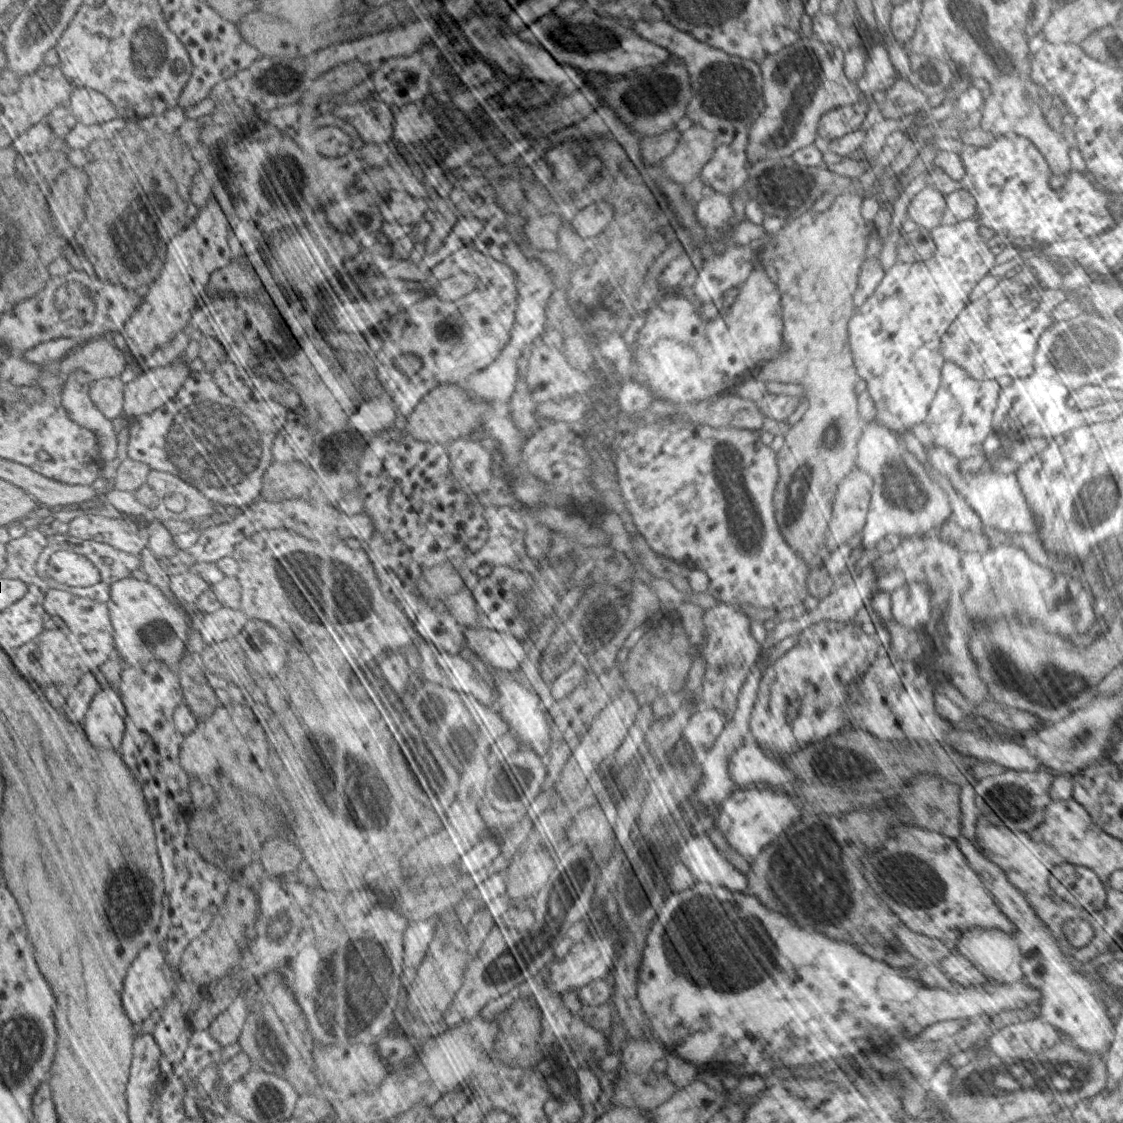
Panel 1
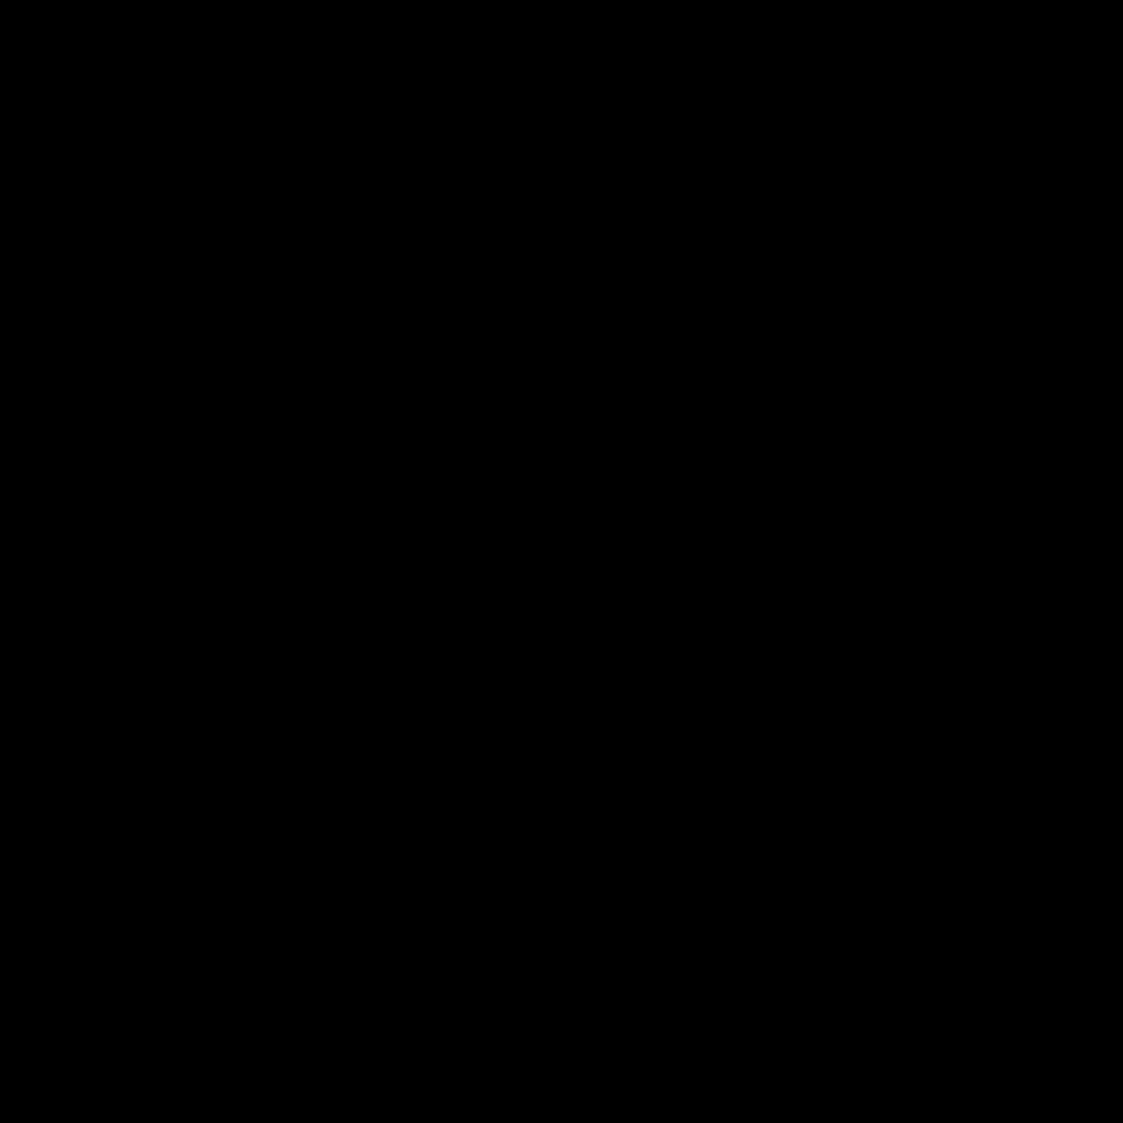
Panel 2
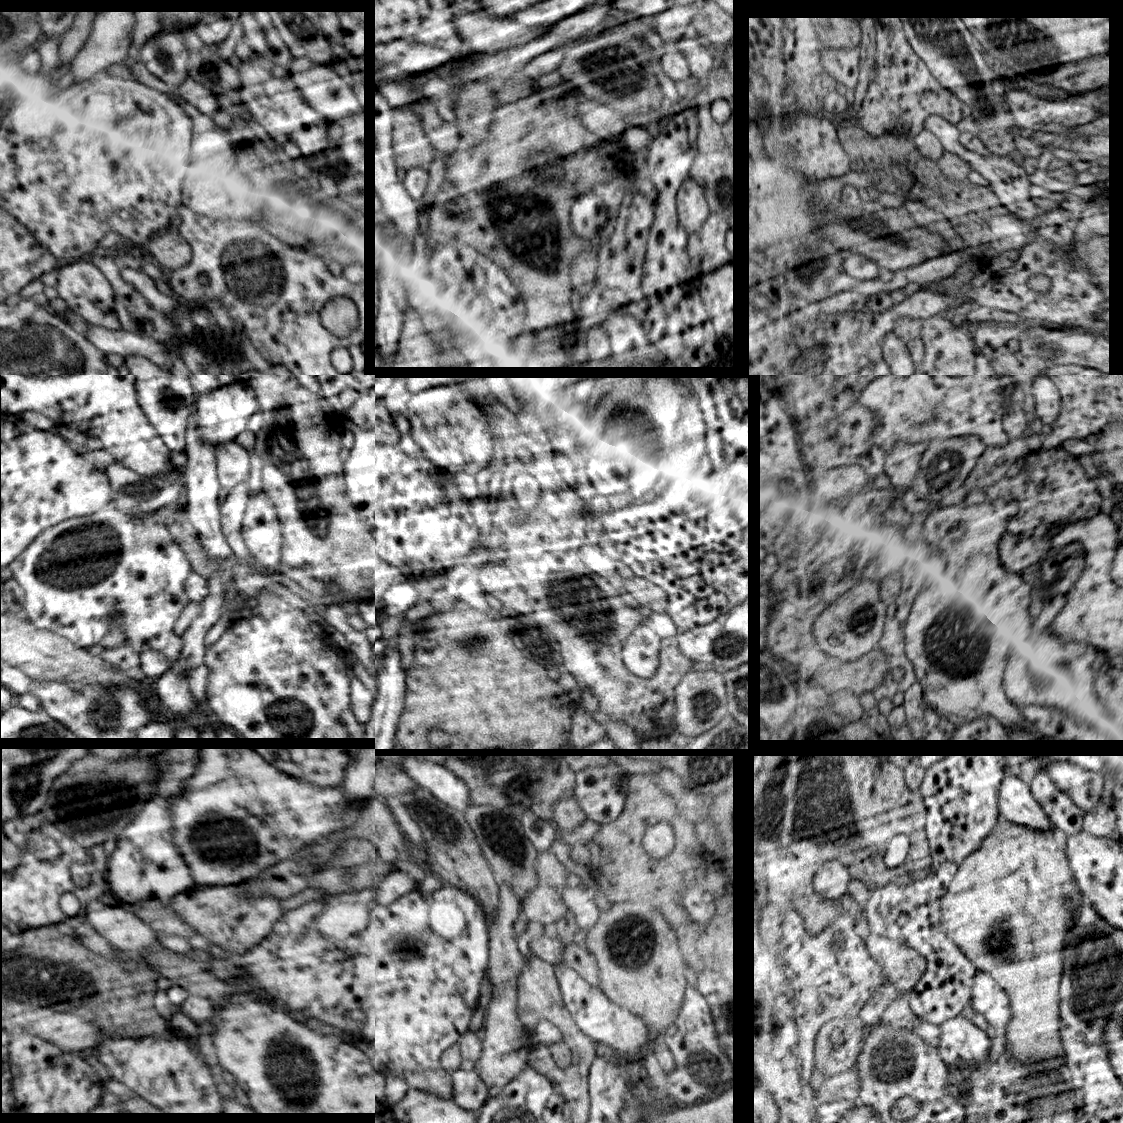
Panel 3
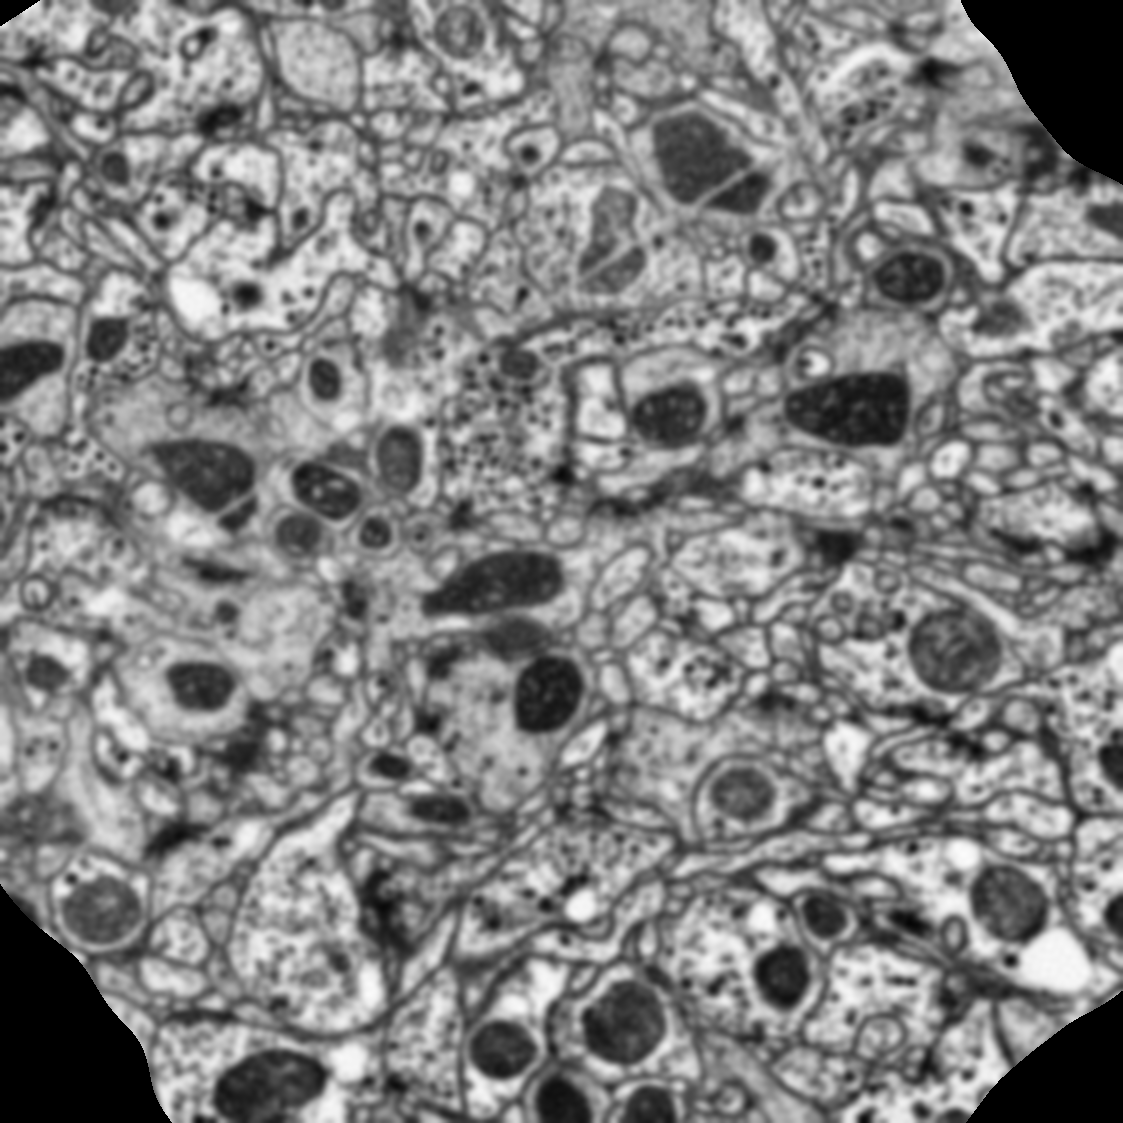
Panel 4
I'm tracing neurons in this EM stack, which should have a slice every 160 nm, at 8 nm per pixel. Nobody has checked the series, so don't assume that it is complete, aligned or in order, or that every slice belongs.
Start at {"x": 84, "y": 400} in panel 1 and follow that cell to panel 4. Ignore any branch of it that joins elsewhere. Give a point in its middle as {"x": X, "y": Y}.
{"x": 387, "y": 125}

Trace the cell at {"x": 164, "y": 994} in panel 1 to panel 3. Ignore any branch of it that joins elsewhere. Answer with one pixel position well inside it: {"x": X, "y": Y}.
{"x": 987, "y": 998}

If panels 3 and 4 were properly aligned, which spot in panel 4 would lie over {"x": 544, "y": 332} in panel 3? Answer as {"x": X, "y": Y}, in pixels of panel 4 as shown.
{"x": 764, "y": 446}

